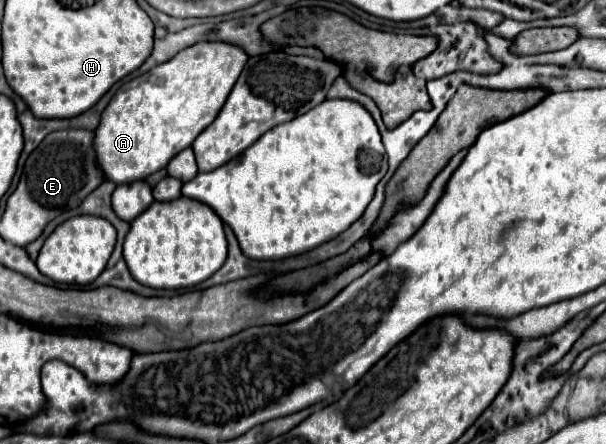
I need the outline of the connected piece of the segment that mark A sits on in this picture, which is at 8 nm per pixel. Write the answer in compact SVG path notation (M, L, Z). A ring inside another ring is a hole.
M221 41L195 43L167 63L123 83L101 113L101 123L95 129L93 145L103 177L115 185L125 185L165 169L217 117L245 63L247 53L241 47Z

